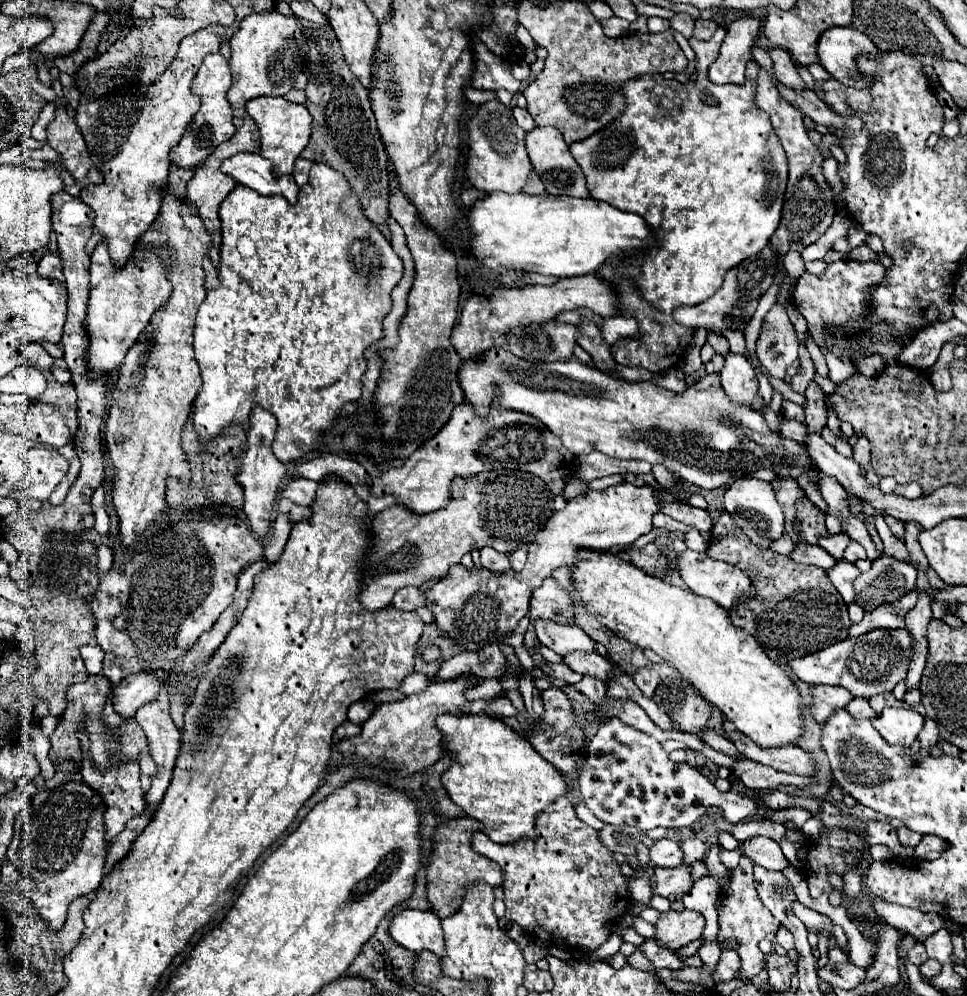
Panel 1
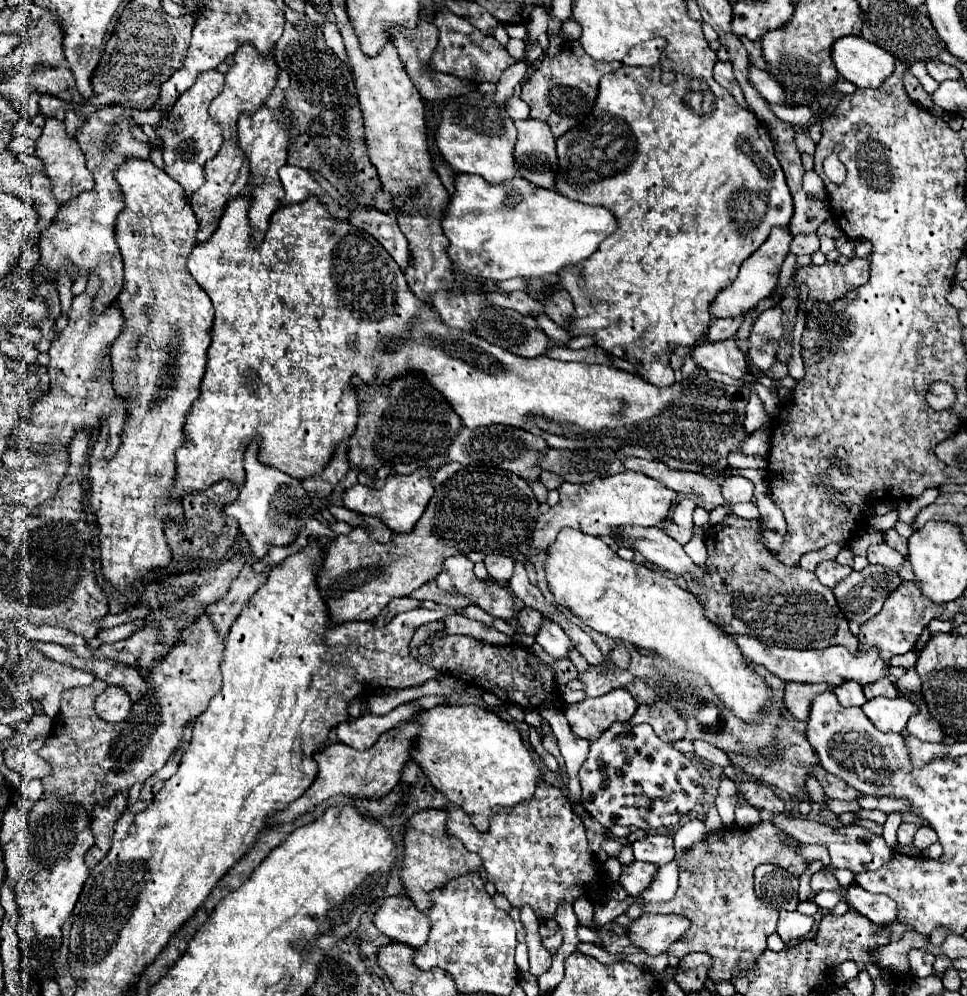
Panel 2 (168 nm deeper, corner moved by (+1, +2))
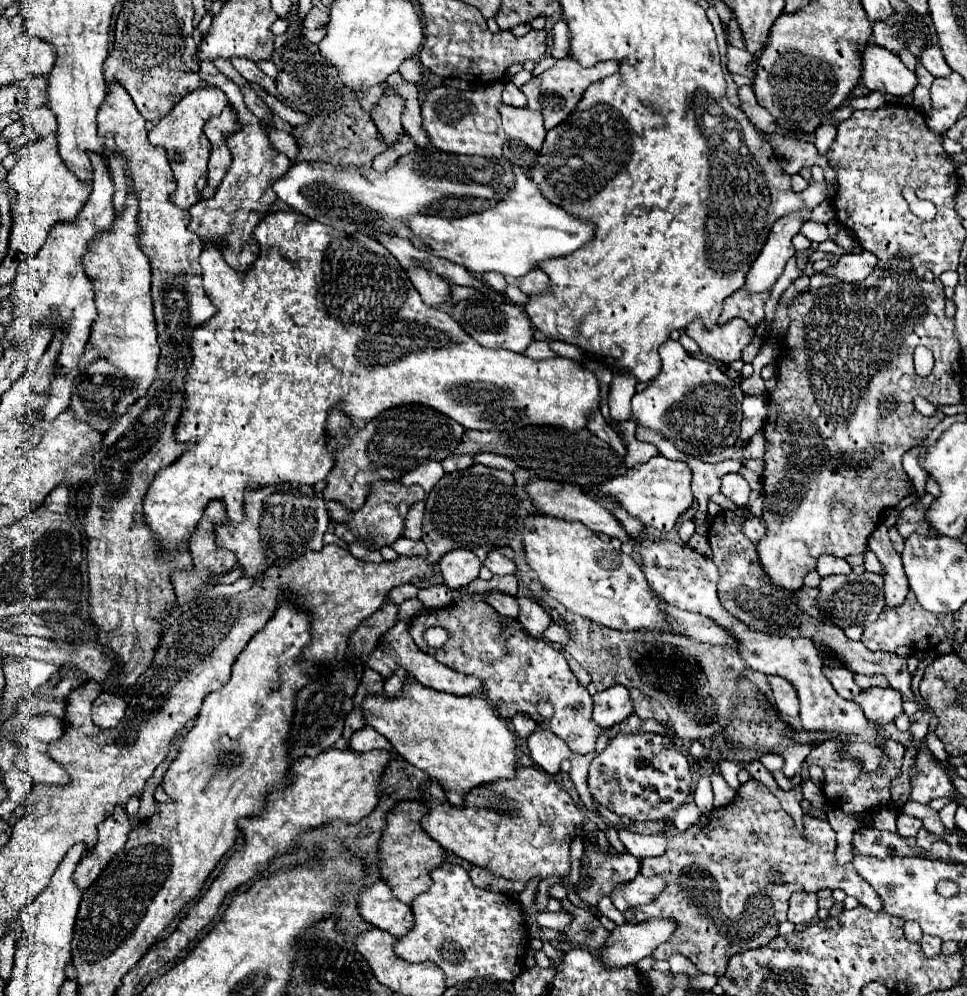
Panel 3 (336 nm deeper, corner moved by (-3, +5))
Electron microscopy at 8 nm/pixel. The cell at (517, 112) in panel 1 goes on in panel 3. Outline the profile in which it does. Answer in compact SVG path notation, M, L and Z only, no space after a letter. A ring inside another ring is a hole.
M512 81L506 83L504 93L502 93L502 99L504 99L504 103L510 105L510 107L524 107L524 105L526 105L526 97L524 97L524 93L522 93Z

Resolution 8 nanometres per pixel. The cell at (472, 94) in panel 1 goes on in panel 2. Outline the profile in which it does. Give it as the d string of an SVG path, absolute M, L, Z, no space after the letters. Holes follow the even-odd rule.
M420 20L418 26L414 30L396 30L396 36L392 36L392 42L400 54L400 60L408 72L408 76L412 78L414 82L414 88L422 94L422 98L426 100L444 100L444 98L450 98L450 96L460 96L460 94L466 94L470 90L474 90L474 86L470 82L464 82L456 76L450 76L450 74L440 74L440 72L434 72L428 62L430 62L430 56L438 44L438 30L432 22L426 22L426 20Z

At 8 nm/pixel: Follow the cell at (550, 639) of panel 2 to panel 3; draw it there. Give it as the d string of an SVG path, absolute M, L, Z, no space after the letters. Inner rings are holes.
M518 597L520 603L520 625L530 631L532 637L542 637L544 629L552 623L552 617L532 599L528 597Z

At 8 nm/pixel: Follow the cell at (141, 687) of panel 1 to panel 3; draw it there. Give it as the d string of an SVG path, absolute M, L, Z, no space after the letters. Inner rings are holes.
M102 693L92 705L92 721L102 729L112 729L124 717L126 701L116 693Z

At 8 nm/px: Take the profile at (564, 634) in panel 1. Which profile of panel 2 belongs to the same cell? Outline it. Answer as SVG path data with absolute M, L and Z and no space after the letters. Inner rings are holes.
M520 608L520 612L516 614L516 620L518 624L522 626L522 630L528 634L528 636L536 636L536 630L540 628L540 622L544 620L544 616L532 608Z

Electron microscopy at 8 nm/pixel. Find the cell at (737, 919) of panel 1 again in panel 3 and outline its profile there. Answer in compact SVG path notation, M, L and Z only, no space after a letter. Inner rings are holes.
M750 779L744 783L734 803L726 805L724 809L708 811L700 817L698 823L694 823L686 833L674 833L672 827L666 829L668 835L668 849L662 857L642 859L642 875L662 875L666 879L666 891L662 891L652 903L634 907L626 911L626 921L636 923L650 917L672 917L678 923L678 929L674 931L672 939L658 947L652 957L656 959L668 959L674 953L680 953L688 957L702 973L708 975L724 975L726 963L732 955L768 945L778 935L778 925L786 921L788 911L788 899L797 892L815 893L820 889L842 889L846 895L860 901L860 905L880 911L884 903L880 903L880 895L864 883L864 879L854 871L852 865L838 867L834 861L834 849L836 849L836 833L826 821L814 819L810 815L804 817L806 831L800 833L794 825L794 819L780 807L780 801L756 779ZM768 871L780 871L786 877L784 885L776 885L768 879Z

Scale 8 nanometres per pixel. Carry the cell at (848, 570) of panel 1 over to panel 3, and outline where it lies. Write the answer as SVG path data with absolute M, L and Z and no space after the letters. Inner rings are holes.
M820 555L816 571L820 573L820 577L828 577L828 575L836 575L836 573L848 575L848 573L852 573L852 567L846 563L846 559L832 557L832 555Z

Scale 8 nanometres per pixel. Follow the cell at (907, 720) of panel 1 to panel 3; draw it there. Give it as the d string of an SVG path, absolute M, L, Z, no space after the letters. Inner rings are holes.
M866 689L854 697L860 703L864 715L880 725L894 723L894 719L902 713L902 693L896 689Z

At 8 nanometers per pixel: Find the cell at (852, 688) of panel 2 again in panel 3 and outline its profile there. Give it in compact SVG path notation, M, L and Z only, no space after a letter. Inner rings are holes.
M824 667L824 675L834 683L834 689L846 697L846 699L854 699L856 693L860 693L860 687L854 683L854 673L846 667L840 669L826 669Z

